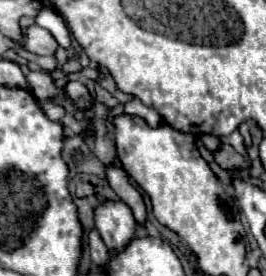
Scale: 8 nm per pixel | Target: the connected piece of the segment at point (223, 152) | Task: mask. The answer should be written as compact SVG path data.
M221 142L221 146L213 152L213 158L215 158L215 162L217 162L221 168L225 168L225 170L249 166L247 160L245 160L241 154L237 154L227 142Z

